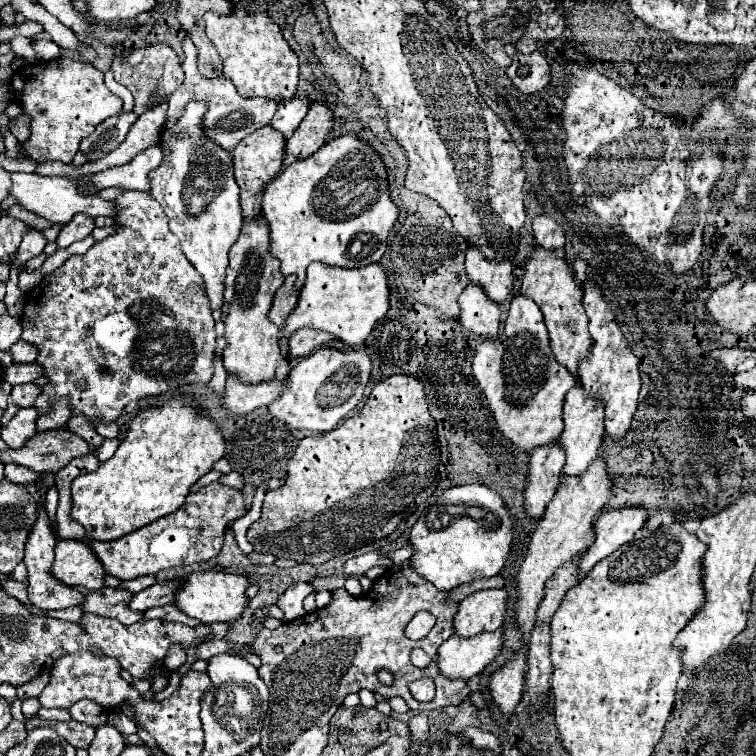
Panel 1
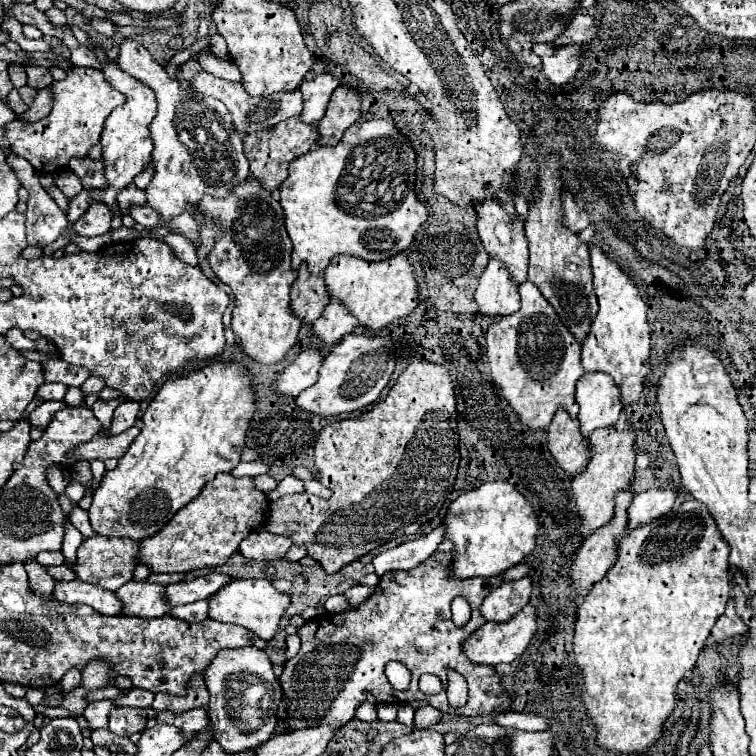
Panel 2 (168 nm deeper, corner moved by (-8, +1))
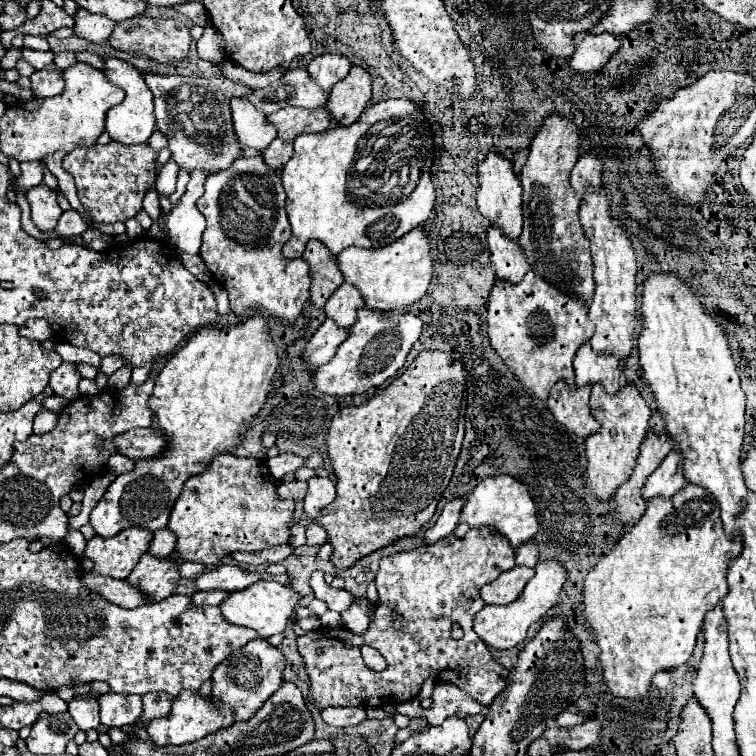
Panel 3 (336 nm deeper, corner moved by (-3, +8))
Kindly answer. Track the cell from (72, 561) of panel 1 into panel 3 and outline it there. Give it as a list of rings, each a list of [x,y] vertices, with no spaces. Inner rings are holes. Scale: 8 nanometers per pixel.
[[[126,528],[112,538],[94,536],[86,546],[86,556],[94,562],[94,574],[104,574],[104,576],[112,576],[112,578],[126,578],[126,576],[130,576],[130,572],[138,564],[140,556],[144,552],[148,552],[152,538],[154,538],[154,532],[150,534],[144,528]]]

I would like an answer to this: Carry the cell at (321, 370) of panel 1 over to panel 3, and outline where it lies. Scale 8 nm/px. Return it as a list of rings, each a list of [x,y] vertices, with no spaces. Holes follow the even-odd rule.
[[[360,308],[356,324],[350,328],[350,338],[342,342],[336,356],[314,374],[314,388],[336,398],[346,398],[384,384],[404,366],[420,334],[422,320],[410,312],[372,312],[370,308]]]

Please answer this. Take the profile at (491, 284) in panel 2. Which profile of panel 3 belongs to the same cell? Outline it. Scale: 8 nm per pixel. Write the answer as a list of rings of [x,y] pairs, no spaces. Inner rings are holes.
[[[494,224],[488,228],[488,246],[492,254],[492,268],[496,270],[496,280],[508,280],[516,284],[530,270],[526,256],[522,256],[520,244],[506,240],[502,230],[494,228]]]

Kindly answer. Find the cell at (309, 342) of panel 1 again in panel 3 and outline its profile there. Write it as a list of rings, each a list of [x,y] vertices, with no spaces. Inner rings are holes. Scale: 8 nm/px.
[[[342,284],[326,302],[324,312],[332,318],[340,328],[350,328],[356,320],[356,310],[364,306],[362,294],[352,284]]]

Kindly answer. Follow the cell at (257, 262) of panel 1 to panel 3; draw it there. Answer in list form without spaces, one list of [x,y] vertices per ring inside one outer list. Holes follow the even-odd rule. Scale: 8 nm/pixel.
[[[262,154],[240,156],[230,168],[214,172],[206,180],[206,192],[198,200],[196,208],[206,218],[206,230],[202,234],[200,256],[212,276],[228,290],[230,308],[234,314],[268,312],[276,318],[292,324],[310,298],[310,270],[302,258],[288,260],[282,256],[284,242],[290,240],[290,222],[286,216],[286,192],[280,176],[262,160]]]

